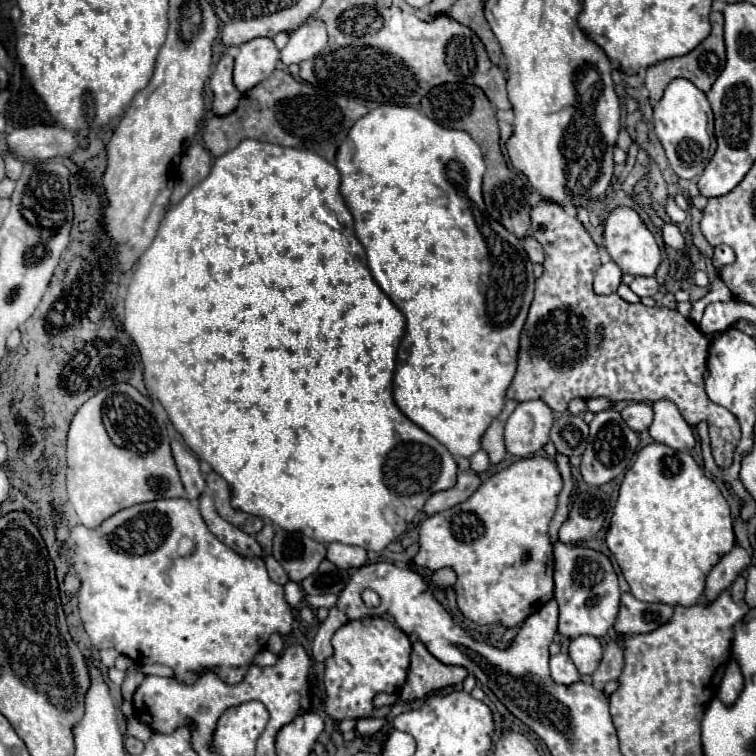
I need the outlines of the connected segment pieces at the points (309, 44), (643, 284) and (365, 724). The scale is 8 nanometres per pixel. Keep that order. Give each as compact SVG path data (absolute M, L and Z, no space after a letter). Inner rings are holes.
M314 21L310 25L304 25L296 29L294 35L290 35L288 45L280 51L280 61L284 65L302 63L306 59L316 57L326 43L326 27L320 21Z
M636 277L632 283L630 283L630 289L640 295L640 297L652 297L658 293L660 285L656 281L656 277Z
M360 719L358 725L356 725L356 731L358 731L362 737L368 737L368 735L376 733L382 725L384 725L384 719Z

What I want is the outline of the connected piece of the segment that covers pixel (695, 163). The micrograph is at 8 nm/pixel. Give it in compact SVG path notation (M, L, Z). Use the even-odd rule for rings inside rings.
M674 79L666 87L664 97L656 103L652 121L656 136L666 151L668 163L674 169L674 173L682 179L694 179L702 175L717 148L713 112L706 95L688 79Z

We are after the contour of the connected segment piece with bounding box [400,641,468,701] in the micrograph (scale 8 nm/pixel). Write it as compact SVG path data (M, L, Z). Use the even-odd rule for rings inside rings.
M414 641L412 655L410 655L410 669L408 669L404 689L400 689L400 699L402 701L422 699L430 691L462 683L466 675L468 671L464 667L446 665L438 661L434 655L430 655L424 643Z

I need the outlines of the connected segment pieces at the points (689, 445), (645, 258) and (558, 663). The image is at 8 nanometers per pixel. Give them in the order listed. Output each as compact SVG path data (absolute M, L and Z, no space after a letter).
M656 401L652 409L654 421L648 433L656 443L664 443L678 451L692 451L696 447L692 427L684 421L684 417L672 401Z
M616 207L610 213L604 223L604 247L608 255L620 265L620 269L632 275L654 275L662 259L654 235L648 231L644 221L632 207Z
M558 653L550 657L550 673L552 673L552 679L560 685L572 685L580 679L578 669L574 667L568 653Z

